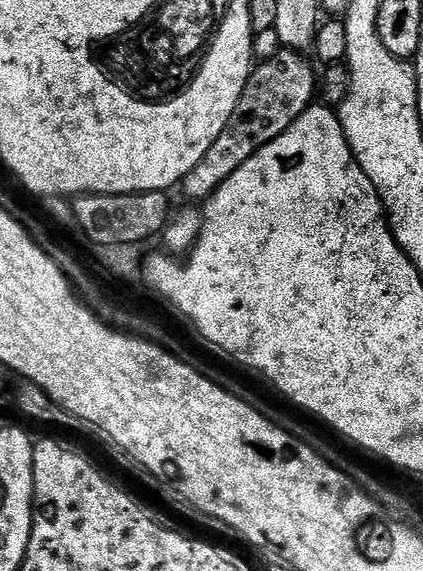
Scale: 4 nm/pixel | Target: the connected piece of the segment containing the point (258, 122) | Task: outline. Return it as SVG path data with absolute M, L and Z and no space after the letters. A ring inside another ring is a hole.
M279 49L279 54L271 56L267 62L259 61L251 69L250 78L246 81L244 92L216 144L208 148L204 160L196 164L192 172L183 178L180 190L187 194L190 200L205 200L211 198L257 150L264 148L276 136L280 136L294 121L306 111L316 98L316 74L305 62L303 55L297 50ZM262 62L262 63L261 63ZM199 198L199 199L198 199Z

